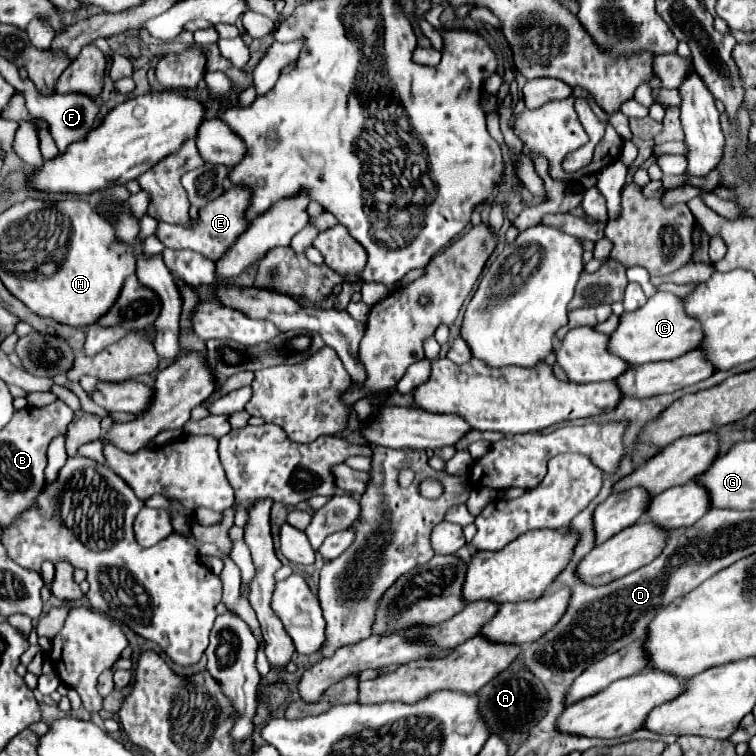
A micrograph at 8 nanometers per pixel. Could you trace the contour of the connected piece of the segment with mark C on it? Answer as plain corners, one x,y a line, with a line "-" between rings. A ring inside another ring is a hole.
658,292
642,308
624,312
618,328
608,338
608,352
620,356
628,364
646,364
660,360
674,360
700,344
700,322
686,316
682,300
670,292

